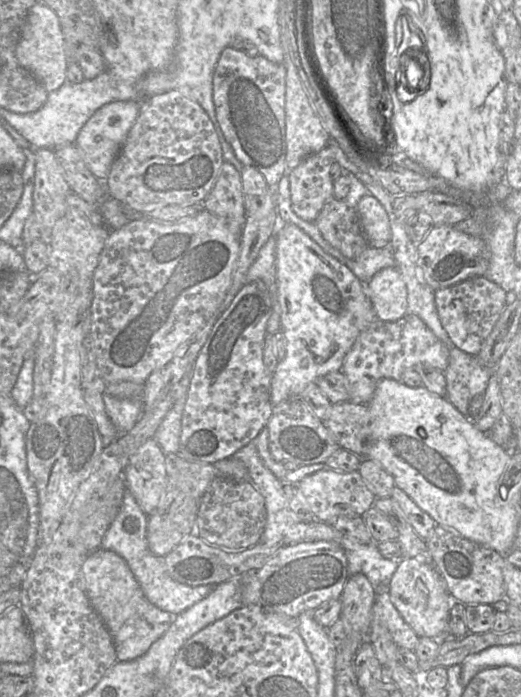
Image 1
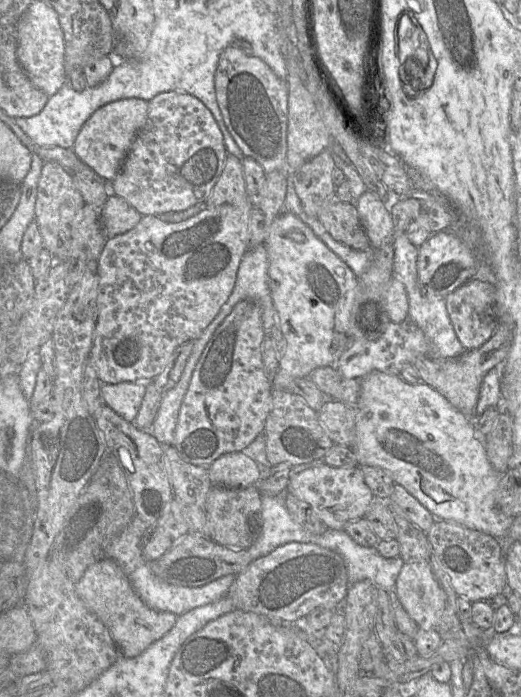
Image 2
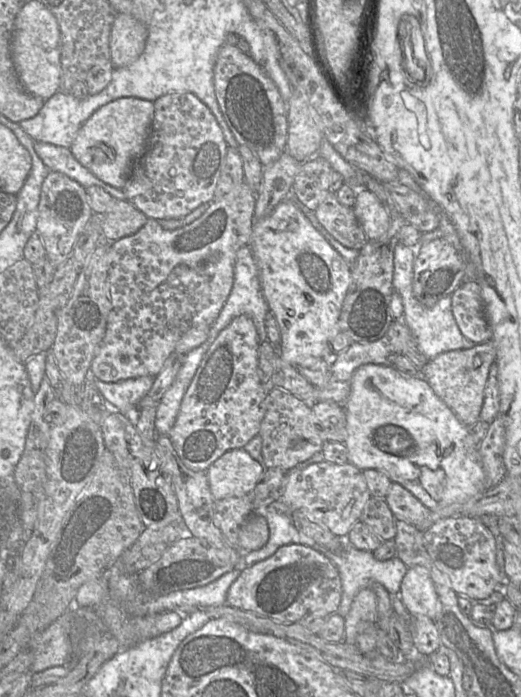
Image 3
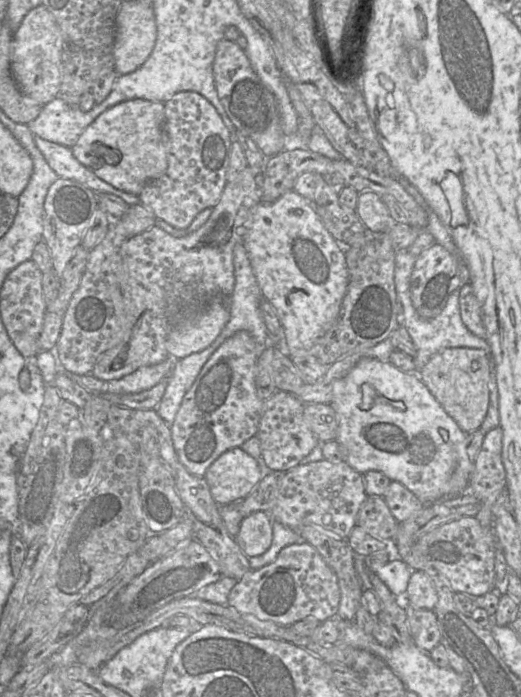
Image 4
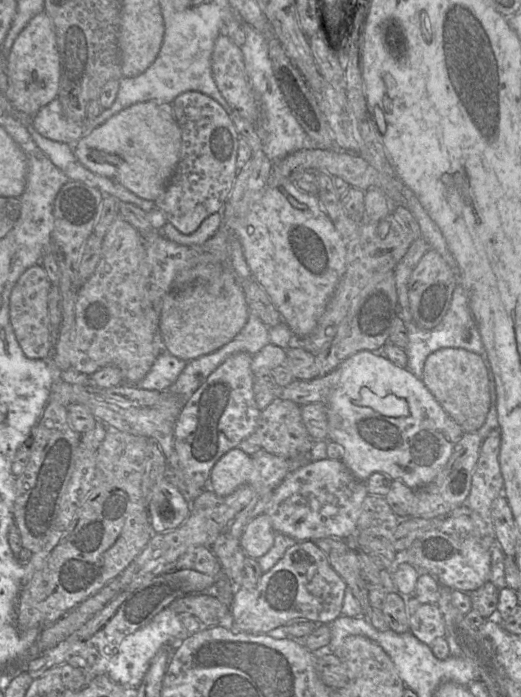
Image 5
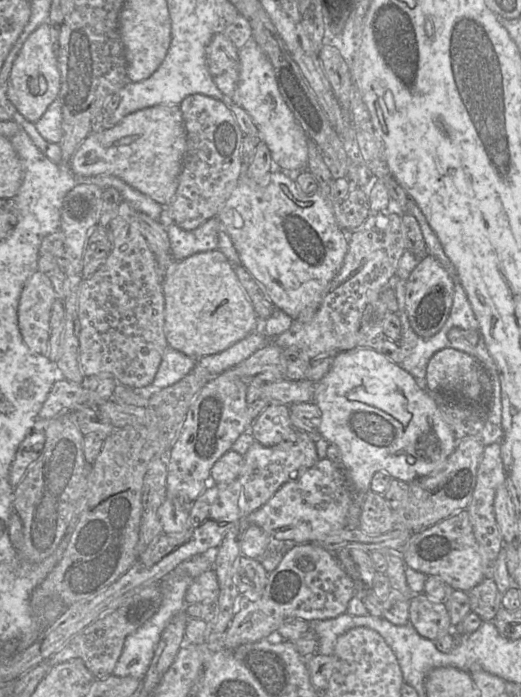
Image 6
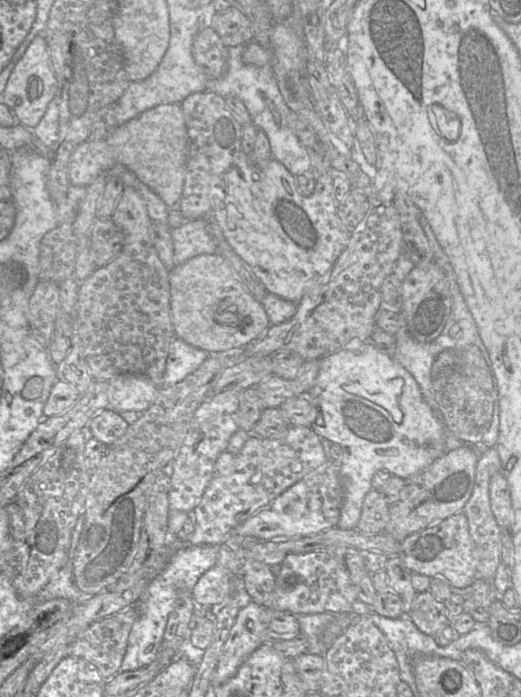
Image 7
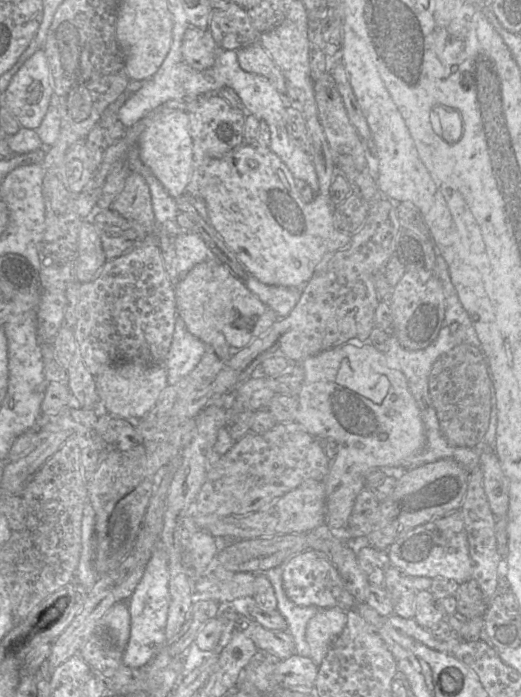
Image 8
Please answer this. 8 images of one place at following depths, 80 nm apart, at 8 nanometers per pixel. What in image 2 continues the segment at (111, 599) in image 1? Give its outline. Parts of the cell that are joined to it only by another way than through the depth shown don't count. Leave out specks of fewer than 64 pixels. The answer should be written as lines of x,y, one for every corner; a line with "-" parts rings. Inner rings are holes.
104,557
87,568
76,583
76,593
109,630
119,655
133,658
163,637
175,625
177,615
148,607
134,591
121,567

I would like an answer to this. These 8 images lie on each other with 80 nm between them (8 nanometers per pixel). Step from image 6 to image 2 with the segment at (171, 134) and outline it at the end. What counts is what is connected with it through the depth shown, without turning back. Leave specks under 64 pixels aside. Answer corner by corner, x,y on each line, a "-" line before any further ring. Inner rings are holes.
125,98
96,110
81,128
72,147
77,157
103,181
113,181
147,117
148,102

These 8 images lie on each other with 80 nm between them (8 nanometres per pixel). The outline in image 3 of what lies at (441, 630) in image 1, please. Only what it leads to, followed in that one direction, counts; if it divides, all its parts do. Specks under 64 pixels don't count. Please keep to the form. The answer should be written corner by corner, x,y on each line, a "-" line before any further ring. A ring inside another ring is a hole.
423,566
408,568
398,596
411,616
424,615
435,620
439,613
439,597
434,582

